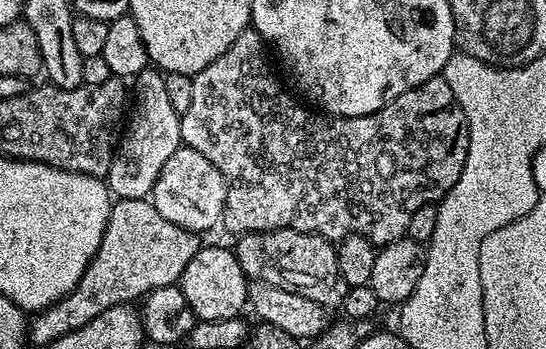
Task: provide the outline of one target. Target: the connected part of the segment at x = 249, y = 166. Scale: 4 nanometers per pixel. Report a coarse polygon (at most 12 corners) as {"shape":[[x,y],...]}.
{"shape":[[245,28],[181,141],[223,227],[405,239],[466,162],[443,75],[374,114],[280,85]]}

